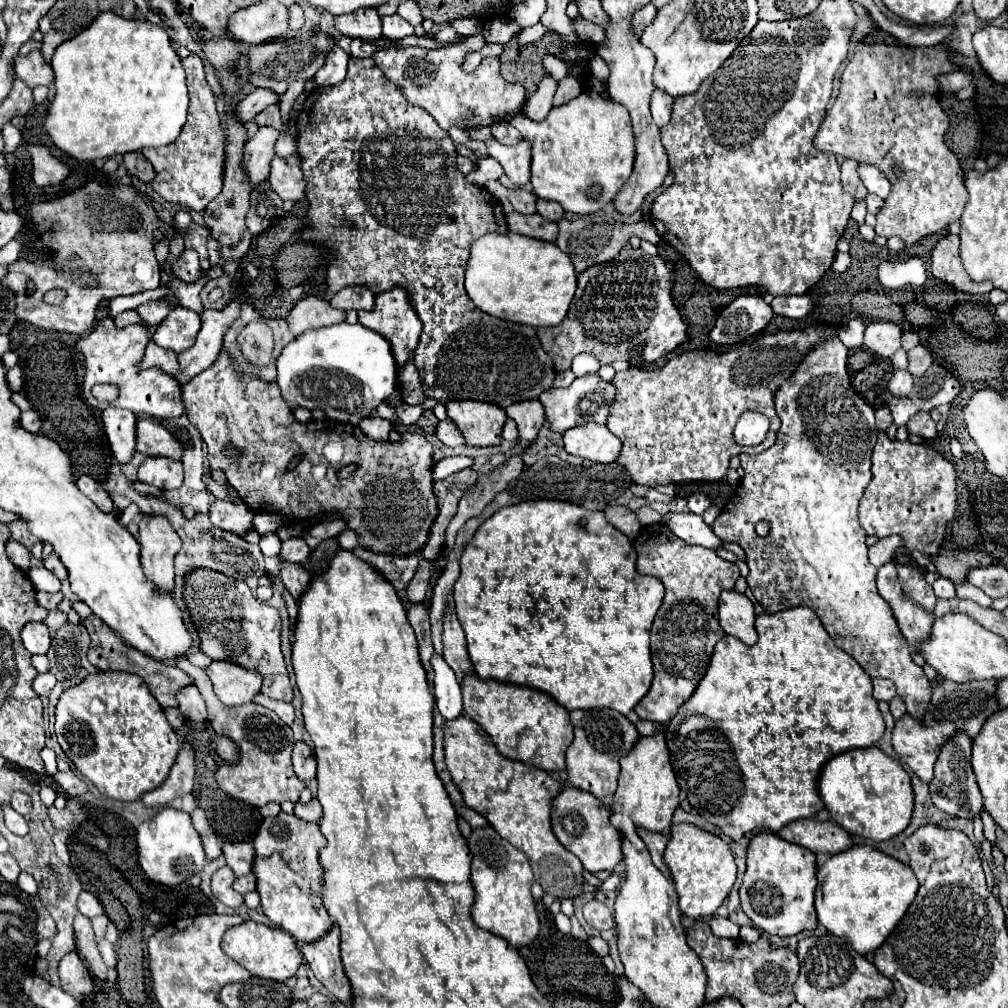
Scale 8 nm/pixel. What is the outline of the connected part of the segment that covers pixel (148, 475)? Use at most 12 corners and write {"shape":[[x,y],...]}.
{"shape":[[146,458],[138,480],[160,490],[182,486],[182,462]]}

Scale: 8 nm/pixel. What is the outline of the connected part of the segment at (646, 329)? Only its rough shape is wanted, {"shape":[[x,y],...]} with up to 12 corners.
{"shape":[[626,246],[578,274],[540,328],[558,372],[656,362],[686,340],[660,256]]}

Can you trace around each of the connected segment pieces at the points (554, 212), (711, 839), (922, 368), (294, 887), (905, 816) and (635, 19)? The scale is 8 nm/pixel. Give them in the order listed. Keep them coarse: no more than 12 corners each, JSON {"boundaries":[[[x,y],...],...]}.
{"boundaries":[[[538,200],[538,214],[558,222],[564,210],[556,202]],[[688,822],[664,860],[680,912],[714,916],[736,882],[730,846]],[[924,346],[908,352],[908,372],[922,376],[932,364],[932,352]],[[284,812],[254,838],[262,912],[302,944],[332,928],[326,838]],[[880,748],[830,758],[818,794],[876,842],[912,816],[904,768]],[[652,4],[640,8],[632,16],[632,32],[640,36],[654,20]]]}

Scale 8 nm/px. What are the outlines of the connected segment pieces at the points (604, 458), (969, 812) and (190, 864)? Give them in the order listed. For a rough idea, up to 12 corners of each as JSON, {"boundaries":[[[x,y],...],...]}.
{"boundaries":[[[590,422],[564,432],[574,456],[606,464],[622,442]],[[954,732],[930,782],[932,804],[972,820],[982,794],[970,768],[972,740]],[[160,810],[138,826],[138,862],[176,886],[206,864],[190,814]]]}

